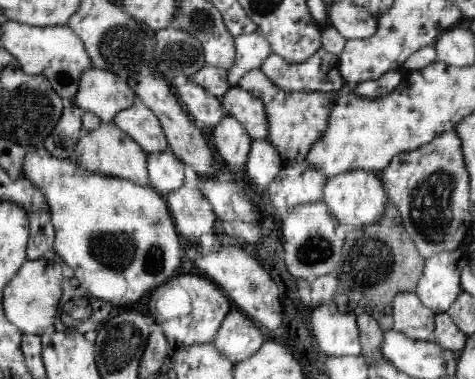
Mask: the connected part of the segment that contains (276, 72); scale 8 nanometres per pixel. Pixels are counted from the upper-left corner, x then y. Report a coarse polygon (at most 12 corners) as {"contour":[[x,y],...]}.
{"contour":[[322,46],[301,64],[270,54],[260,69],[286,92],[345,88]]}

